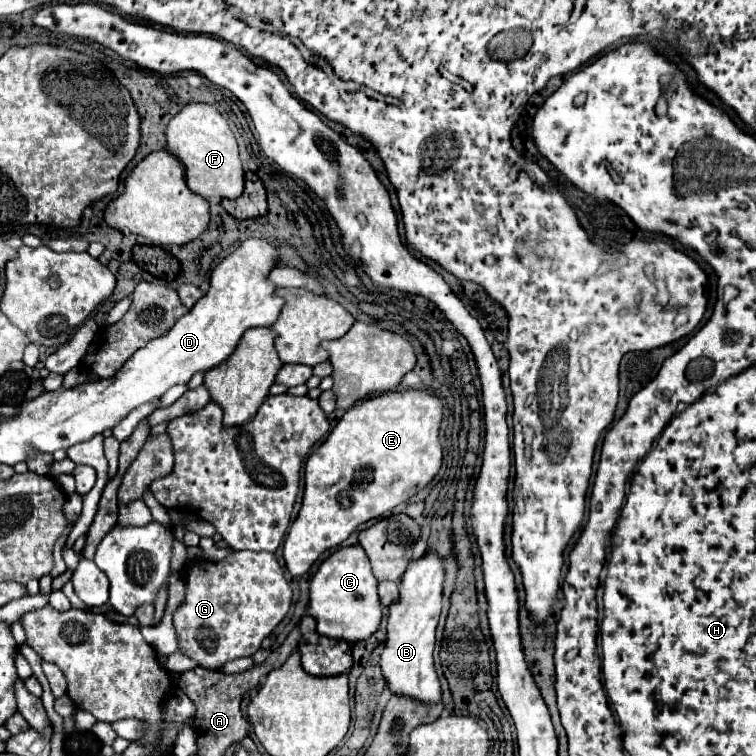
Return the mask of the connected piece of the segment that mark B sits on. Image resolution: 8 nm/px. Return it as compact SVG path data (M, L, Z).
M438 551L424 553L420 559L412 561L400 583L400 599L390 605L388 619L388 639L386 649L380 659L382 673L392 693L422 699L424 703L440 701L440 679L434 669L434 645L436 645L436 625L442 613L442 593L444 593L444 557Z

